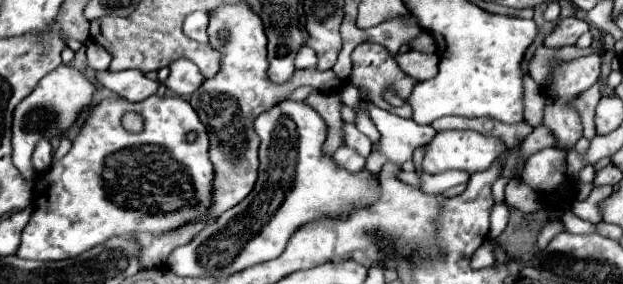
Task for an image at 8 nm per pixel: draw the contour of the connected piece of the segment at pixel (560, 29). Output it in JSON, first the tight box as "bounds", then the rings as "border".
{"bounds":[545,17,589,47],"border":[[[565,17],[561,19],[551,33],[545,35],[547,47],[563,47],[563,45],[575,45],[581,33],[589,31],[589,23],[581,17]]]}

